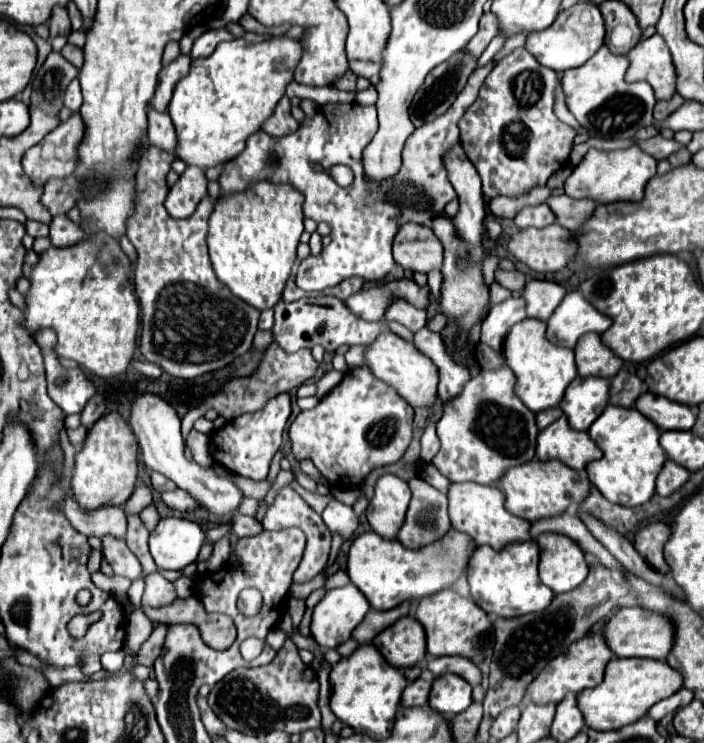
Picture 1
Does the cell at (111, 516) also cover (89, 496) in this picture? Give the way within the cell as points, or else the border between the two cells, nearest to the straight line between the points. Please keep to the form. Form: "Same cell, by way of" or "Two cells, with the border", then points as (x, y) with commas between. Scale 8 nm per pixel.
Two cells, with the border (70, 496), (72, 496), (72, 498), (80, 505), (80, 508), (88, 510), (102, 509), (108, 506), (122, 506)

